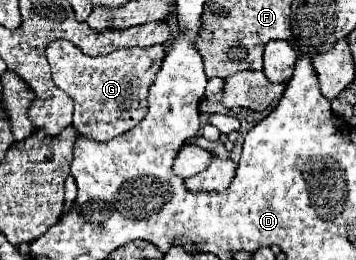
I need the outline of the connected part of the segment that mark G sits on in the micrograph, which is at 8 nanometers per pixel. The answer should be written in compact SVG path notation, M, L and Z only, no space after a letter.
M56 40L46 48L46 58L52 68L54 84L74 100L74 122L78 134L106 142L134 128L146 116L146 96L154 74L166 56L164 44L146 48L122 48L106 56L86 56L72 42Z

